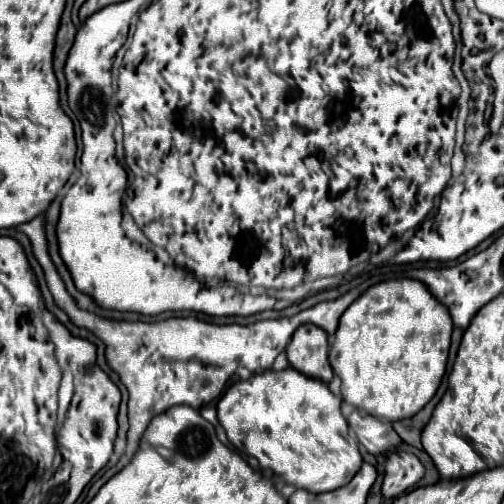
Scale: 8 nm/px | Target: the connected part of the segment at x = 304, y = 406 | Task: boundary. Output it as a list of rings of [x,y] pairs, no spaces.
[[[288,366],[286,370],[280,370],[280,372],[268,370],[268,372],[262,372],[262,374],[252,374],[248,380],[238,380],[238,382],[234,382],[234,384],[226,390],[226,394],[220,398],[220,402],[218,402],[218,420],[220,420],[220,424],[222,424],[222,428],[224,428],[224,432],[226,432],[228,442],[234,444],[238,452],[256,458],[258,464],[260,464],[260,468],[270,468],[270,470],[274,470],[286,484],[292,484],[294,488],[302,488],[302,490],[308,490],[308,492],[312,492],[312,494],[320,494],[320,492],[330,492],[330,490],[336,490],[336,488],[346,486],[346,484],[356,476],[356,472],[358,472],[360,466],[362,466],[362,458],[360,458],[360,452],[358,452],[358,442],[356,442],[354,434],[348,432],[350,428],[348,428],[346,418],[344,418],[342,412],[340,412],[340,402],[342,402],[342,400],[336,398],[336,396],[330,392],[330,388],[328,388],[326,382],[320,382],[320,380],[316,380],[316,378],[308,378],[308,376],[304,376],[304,374],[300,374],[298,370],[294,370],[294,368]]]

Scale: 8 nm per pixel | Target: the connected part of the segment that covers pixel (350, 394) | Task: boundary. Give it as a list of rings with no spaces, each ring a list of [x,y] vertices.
[[[388,280],[368,288],[342,314],[330,346],[330,366],[342,380],[344,402],[386,422],[416,416],[442,382],[452,328],[448,310],[418,280]]]

